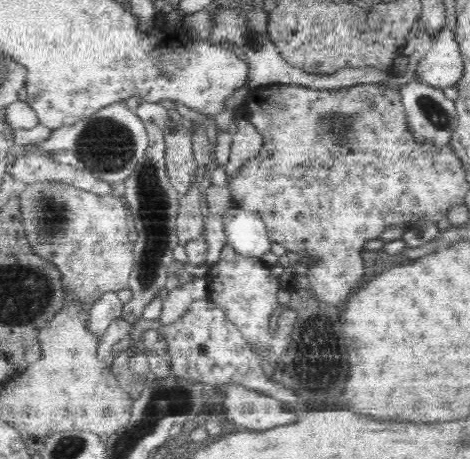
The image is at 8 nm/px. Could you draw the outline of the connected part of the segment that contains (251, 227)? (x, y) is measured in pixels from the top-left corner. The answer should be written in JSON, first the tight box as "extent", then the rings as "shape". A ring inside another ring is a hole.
{"extent":[222,205,272,258],"shape":[[[233,205],[222,219],[226,235],[223,243],[232,246],[239,255],[259,258],[271,251],[272,241],[258,213]]]}

